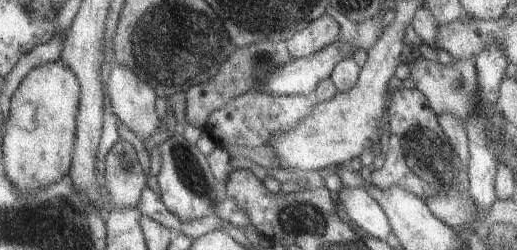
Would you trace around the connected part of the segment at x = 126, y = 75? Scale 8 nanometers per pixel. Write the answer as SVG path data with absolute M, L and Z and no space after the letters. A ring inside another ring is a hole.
M115 62L107 76L107 90L118 120L139 140L149 140L160 121L155 110L158 98L155 90L147 82L141 82L127 66Z

